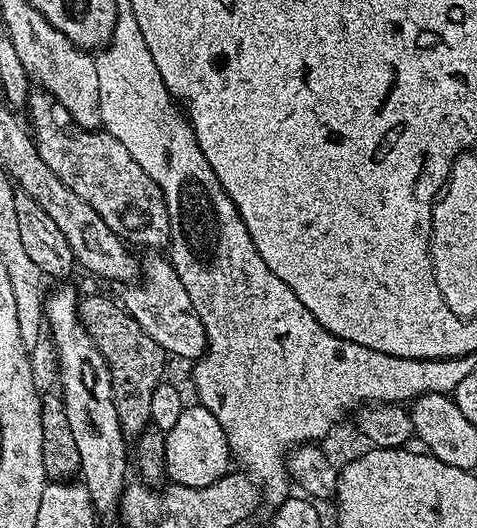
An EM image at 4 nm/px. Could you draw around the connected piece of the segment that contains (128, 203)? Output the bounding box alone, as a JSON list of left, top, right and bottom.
[25,90,170,250]

